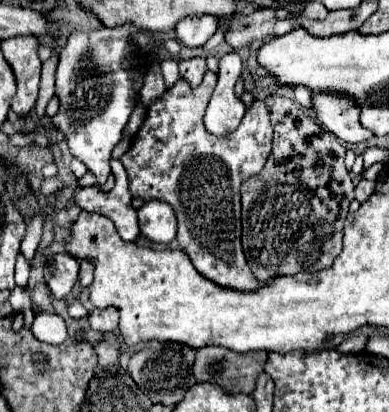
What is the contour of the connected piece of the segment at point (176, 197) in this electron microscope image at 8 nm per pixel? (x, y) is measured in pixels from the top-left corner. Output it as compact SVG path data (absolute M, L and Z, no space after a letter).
M212 71L204 75L204 83L198 89L188 87L184 79L178 79L176 85L164 93L164 99L160 99L150 107L144 125L140 127L140 131L132 141L132 147L122 155L122 163L130 177L132 197L142 197L144 201L164 199L172 203L178 217L176 241L188 253L192 265L212 283L226 289L248 293L256 291L260 287L260 281L250 271L240 243L240 185L242 181L254 177L264 167L272 149L272 125L268 107L262 101L254 101L254 105L246 109L246 115L236 131L222 137L208 133L204 127L204 113L214 87L216 87L216 75Z

